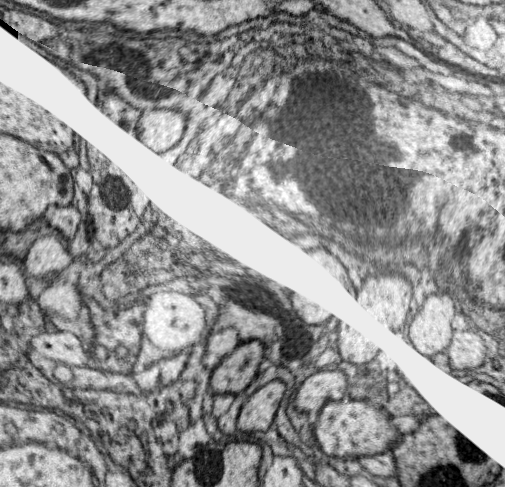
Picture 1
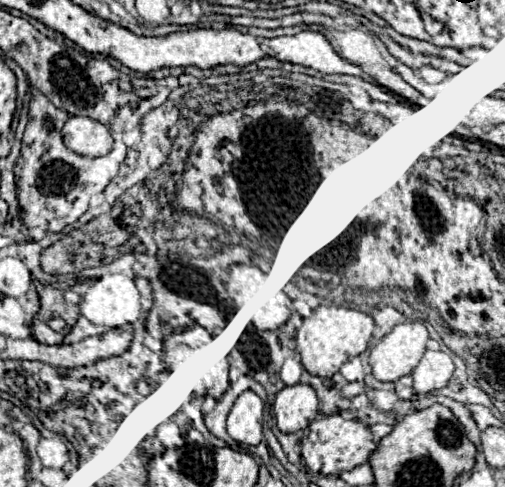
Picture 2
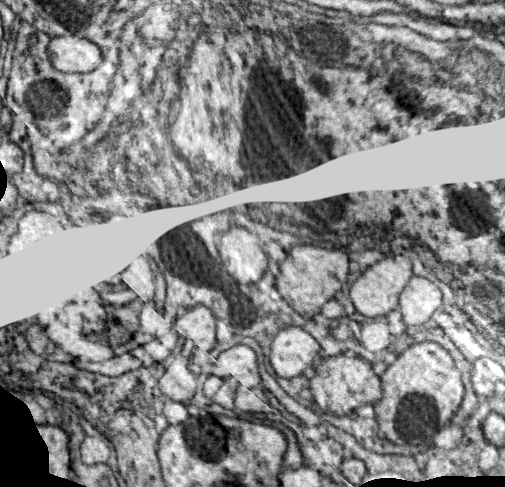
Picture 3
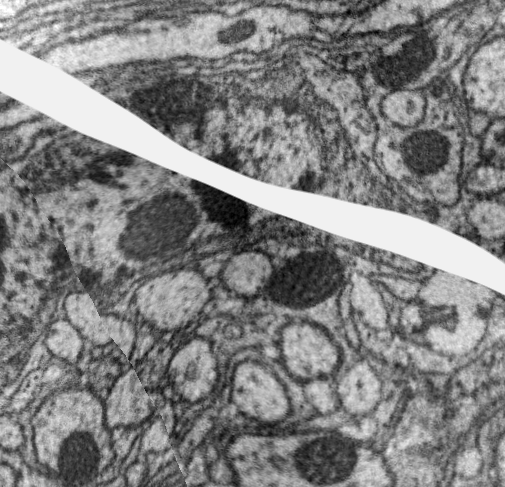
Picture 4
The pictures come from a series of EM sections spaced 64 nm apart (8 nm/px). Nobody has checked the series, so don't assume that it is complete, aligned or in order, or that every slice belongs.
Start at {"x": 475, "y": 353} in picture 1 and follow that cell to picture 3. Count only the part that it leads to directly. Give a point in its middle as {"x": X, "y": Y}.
{"x": 420, "y": 299}

